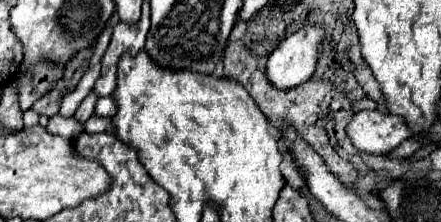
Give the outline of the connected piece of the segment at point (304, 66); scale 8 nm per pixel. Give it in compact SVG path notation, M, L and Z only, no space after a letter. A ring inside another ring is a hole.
M322 25L300 27L286 37L268 57L266 75L278 89L290 89L308 81L316 69L318 49L326 37Z

